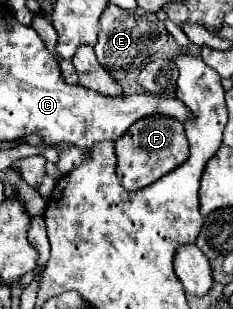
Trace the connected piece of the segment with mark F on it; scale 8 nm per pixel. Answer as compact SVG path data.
M143 117L119 141L115 141L117 149L117 177L121 185L127 191L137 191L143 189L163 175L171 173L179 165L183 165L189 159L189 143L185 137L185 129L181 121L175 121L173 117Z

